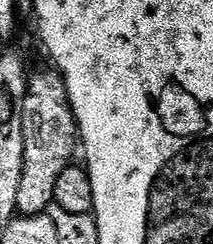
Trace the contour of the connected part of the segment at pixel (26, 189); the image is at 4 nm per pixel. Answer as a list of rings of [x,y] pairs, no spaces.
[[[55,67],[41,69],[29,78],[29,85],[24,89],[26,97],[22,105],[22,127],[23,127],[23,171],[19,184],[19,193],[16,196],[17,213],[22,217],[39,217],[48,214],[50,205],[55,199],[55,187],[59,175],[67,171],[67,167],[74,164],[73,152],[78,152],[79,137],[77,120],[73,117],[73,108],[69,105],[69,92],[65,86],[61,72]]]

